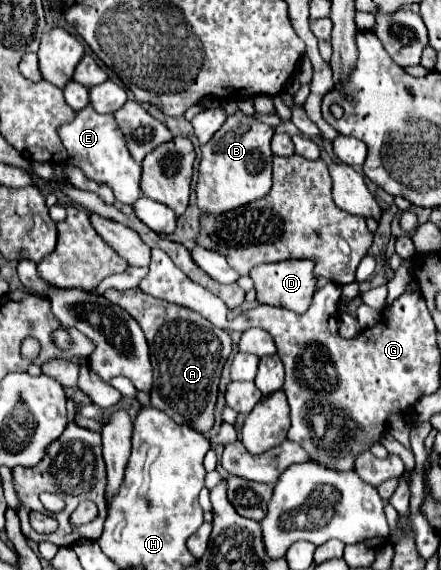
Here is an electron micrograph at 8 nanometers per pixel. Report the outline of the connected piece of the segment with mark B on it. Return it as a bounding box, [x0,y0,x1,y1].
[196,111,272,215]

